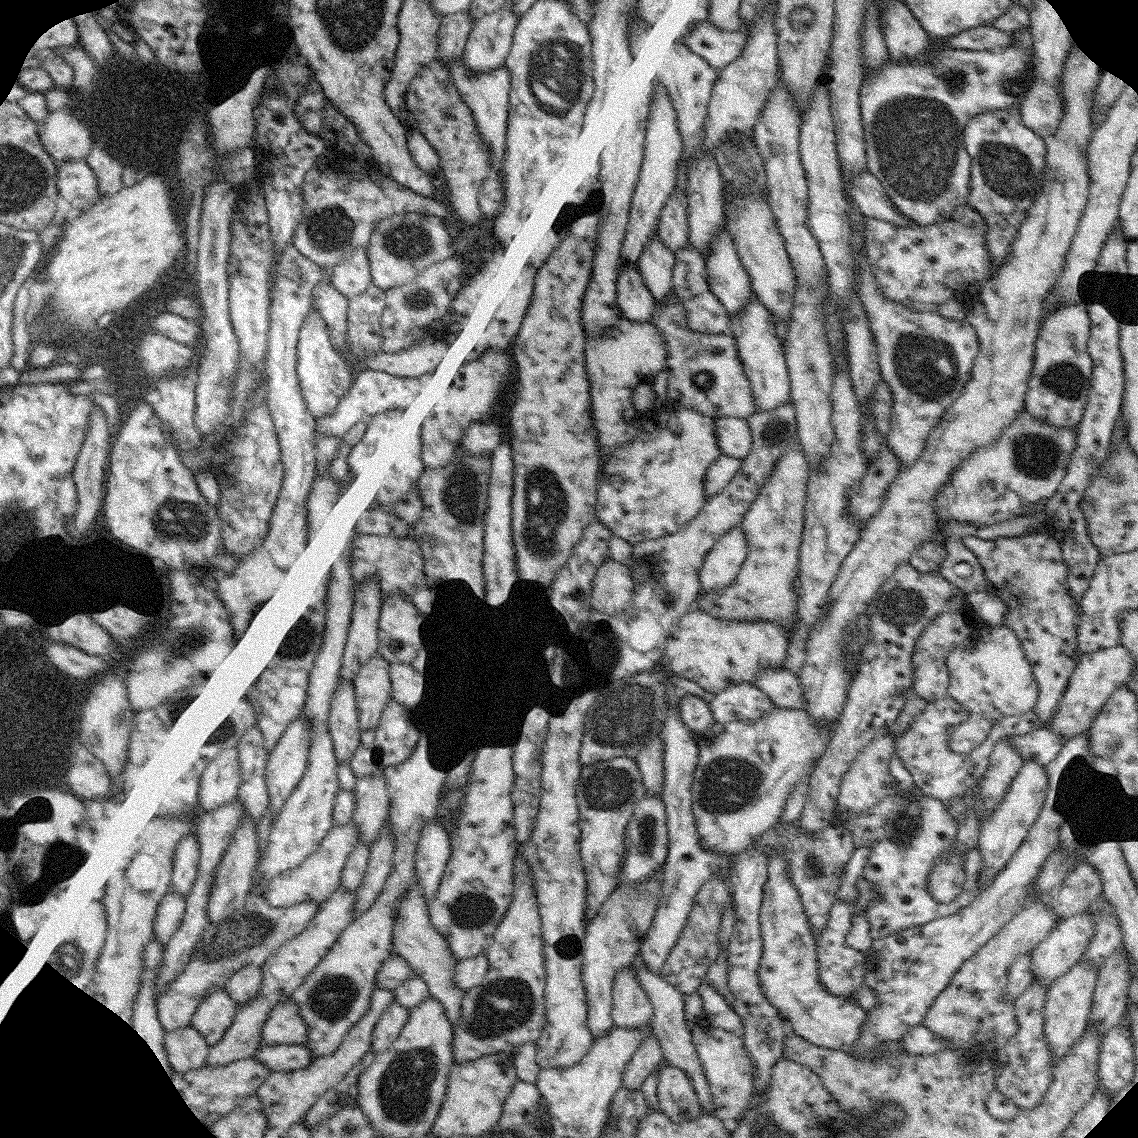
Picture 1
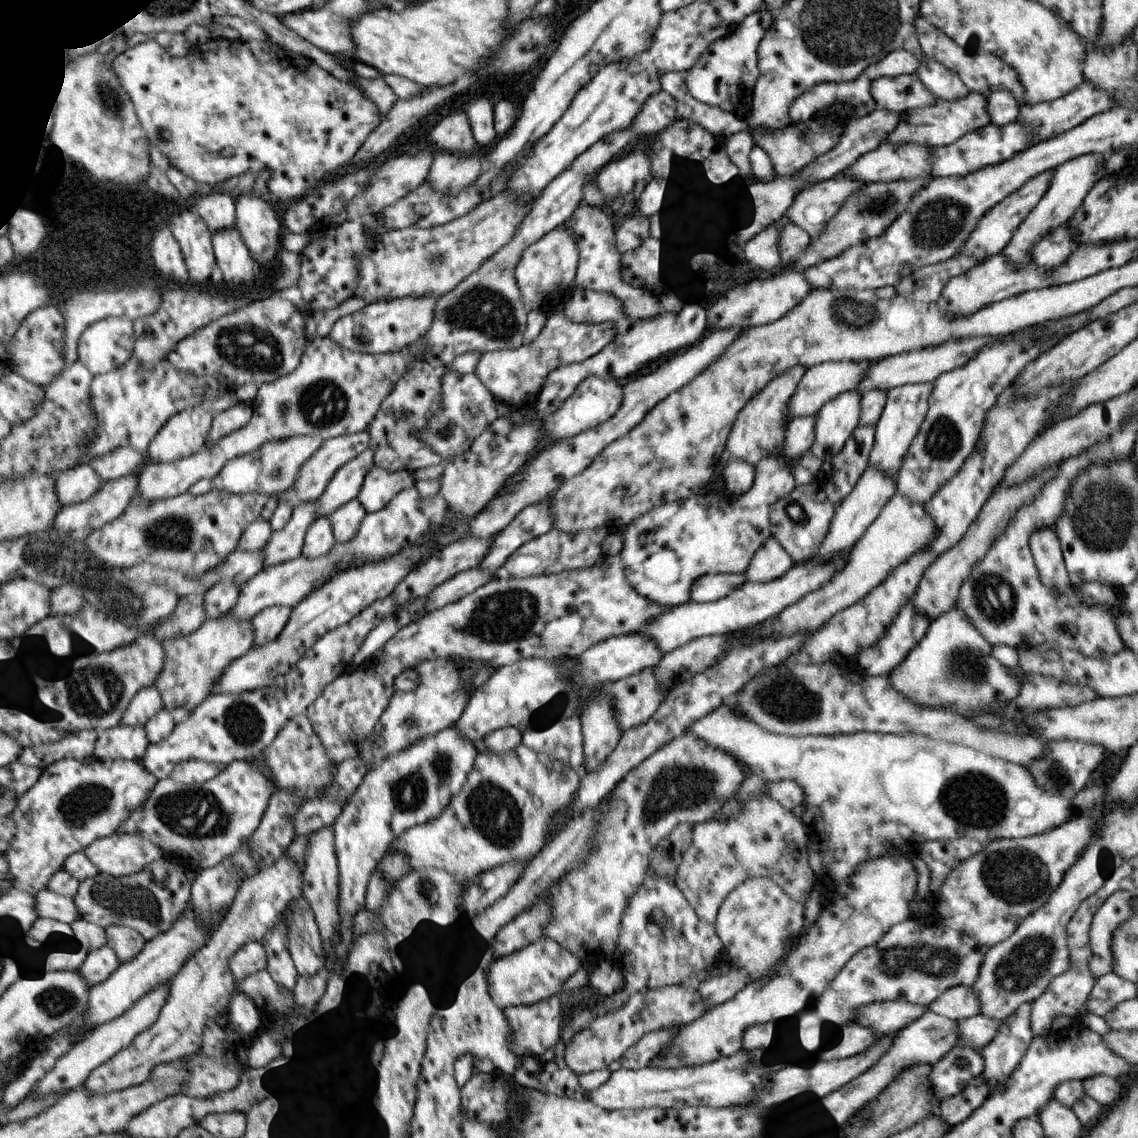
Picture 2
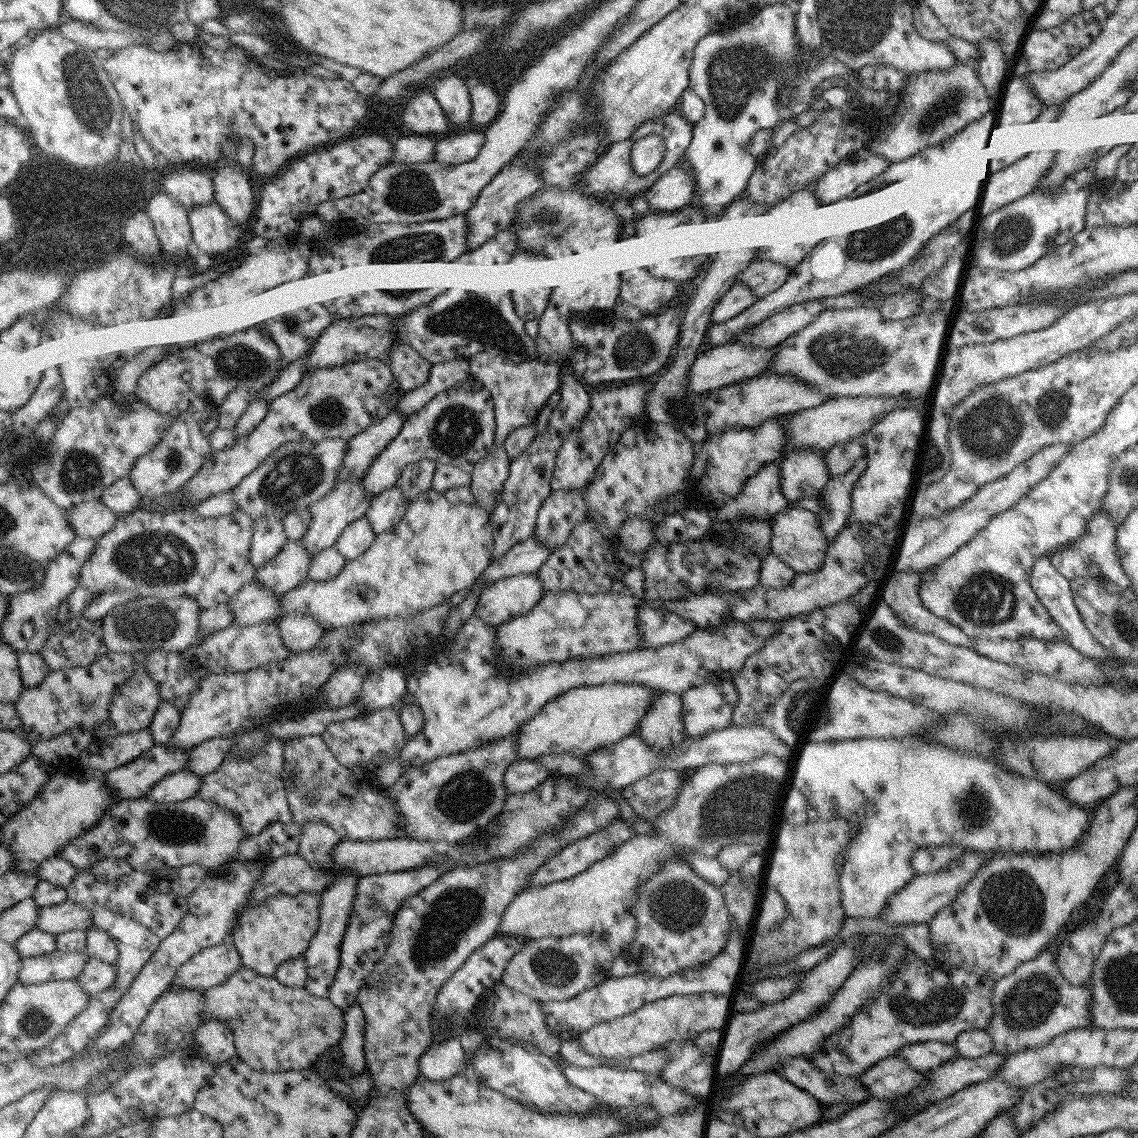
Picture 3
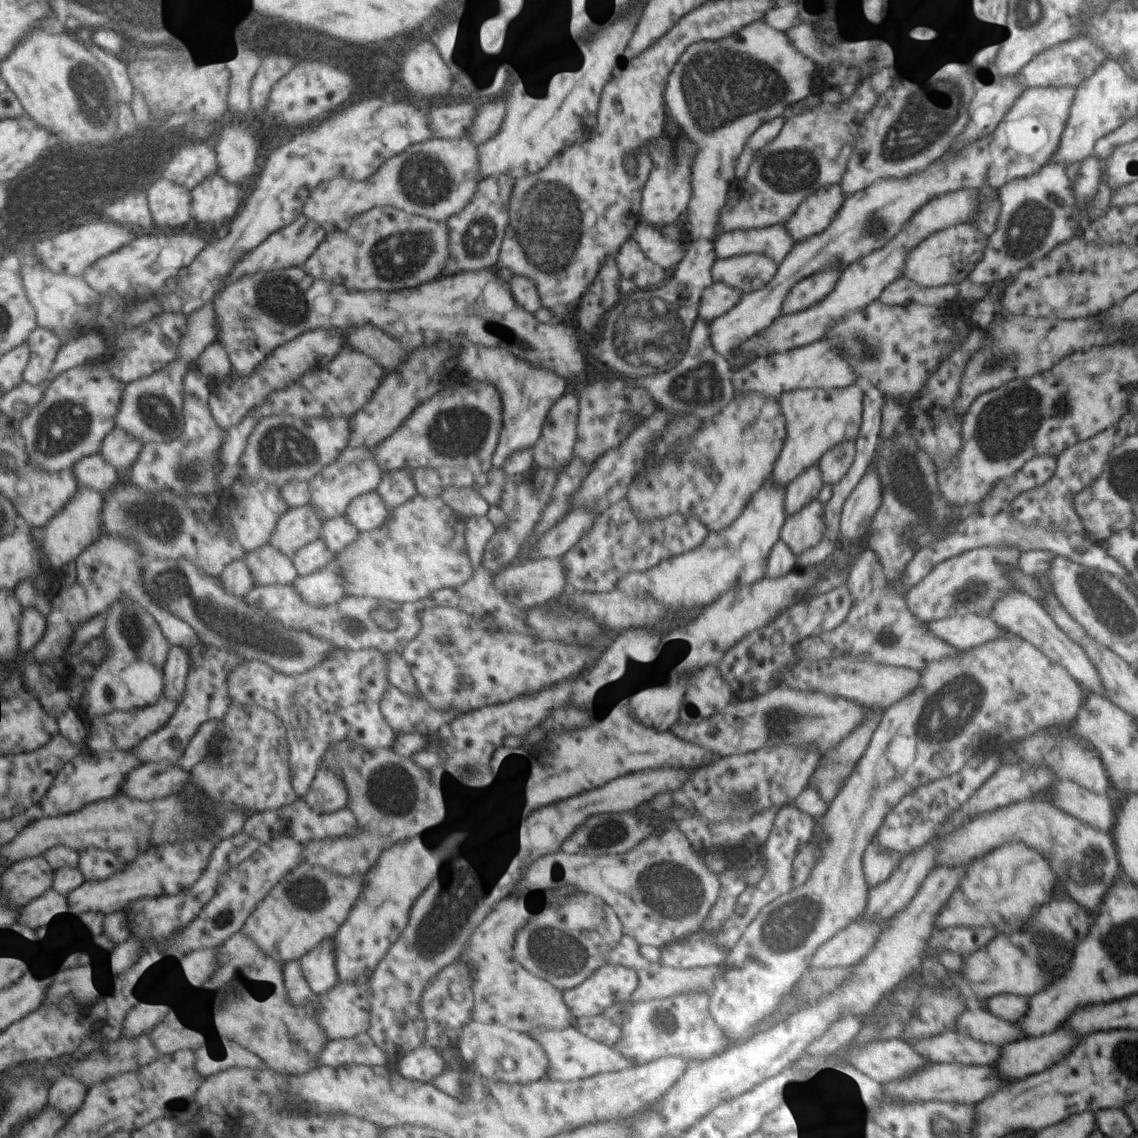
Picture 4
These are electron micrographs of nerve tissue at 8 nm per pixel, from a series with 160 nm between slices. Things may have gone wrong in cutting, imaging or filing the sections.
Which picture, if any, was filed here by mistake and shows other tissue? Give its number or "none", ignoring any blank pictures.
none

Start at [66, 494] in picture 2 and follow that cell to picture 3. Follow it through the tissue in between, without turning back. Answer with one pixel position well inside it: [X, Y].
[92, 519]

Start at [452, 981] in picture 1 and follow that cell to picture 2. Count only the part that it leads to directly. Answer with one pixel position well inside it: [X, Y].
[193, 666]

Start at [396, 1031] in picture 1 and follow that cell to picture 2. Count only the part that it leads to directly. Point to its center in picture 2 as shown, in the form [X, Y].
[122, 742]

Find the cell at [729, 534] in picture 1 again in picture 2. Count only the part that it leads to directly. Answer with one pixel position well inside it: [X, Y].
[530, 694]

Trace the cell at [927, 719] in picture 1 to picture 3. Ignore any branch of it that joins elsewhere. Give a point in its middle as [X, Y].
[682, 923]

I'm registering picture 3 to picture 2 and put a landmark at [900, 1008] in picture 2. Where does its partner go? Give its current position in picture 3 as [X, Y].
[906, 1047]

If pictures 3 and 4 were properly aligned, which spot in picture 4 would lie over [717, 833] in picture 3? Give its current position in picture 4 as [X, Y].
[699, 832]

